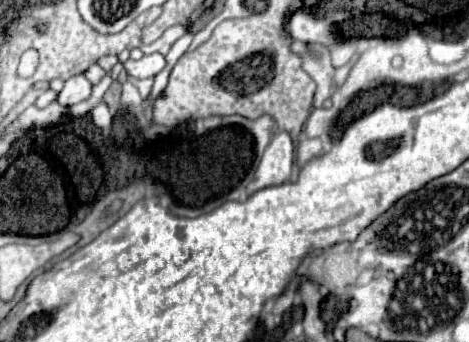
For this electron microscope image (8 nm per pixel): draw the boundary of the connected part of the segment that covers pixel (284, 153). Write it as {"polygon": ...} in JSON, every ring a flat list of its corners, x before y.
{"polygon":[[277,132,267,146,253,182,249,184,247,196,263,190,265,186,281,186,291,180,293,174,293,142,287,132]]}

